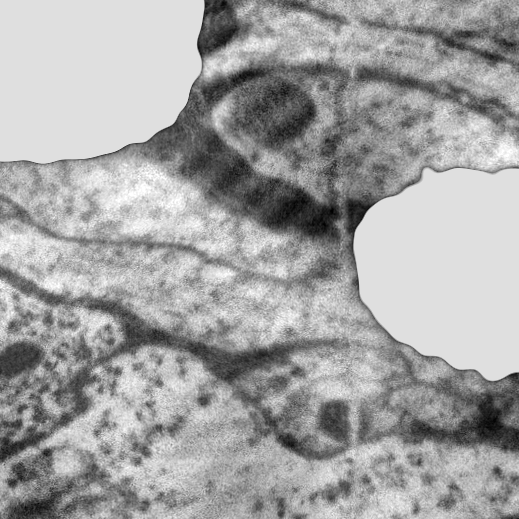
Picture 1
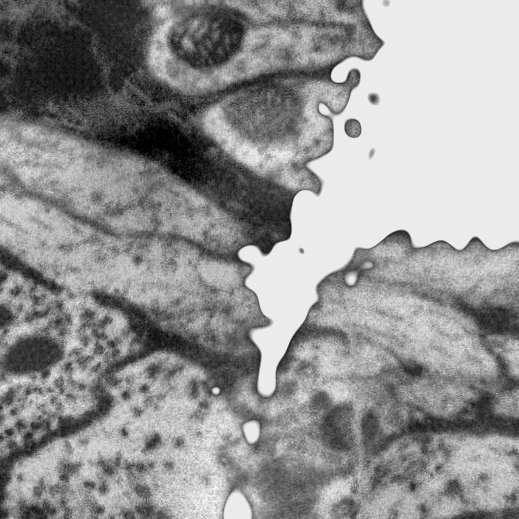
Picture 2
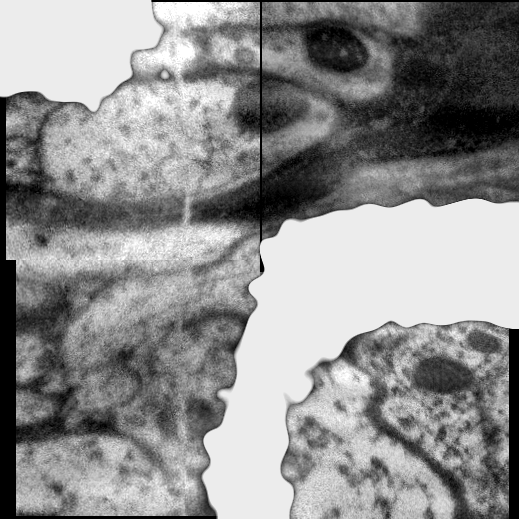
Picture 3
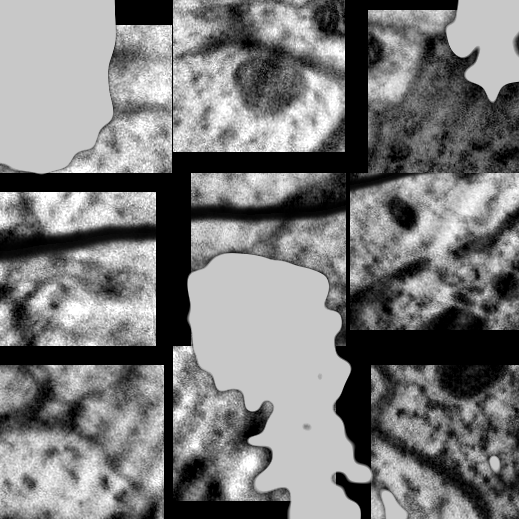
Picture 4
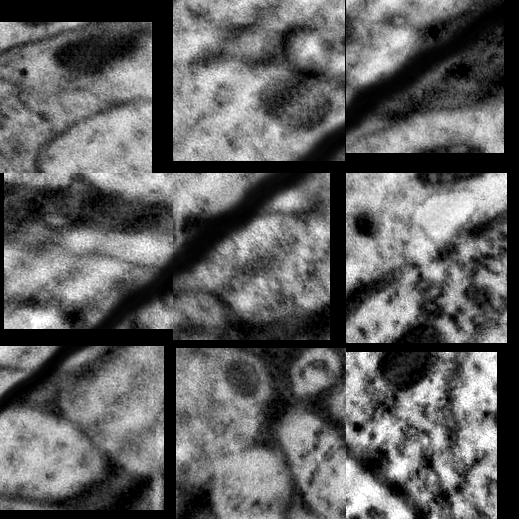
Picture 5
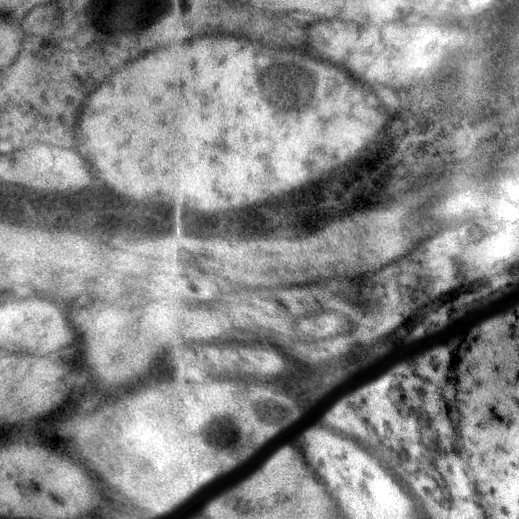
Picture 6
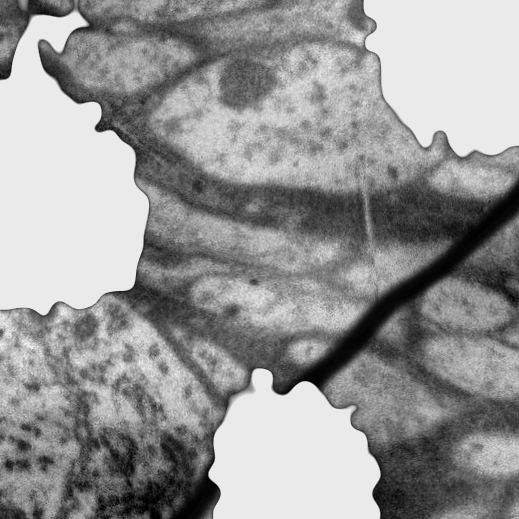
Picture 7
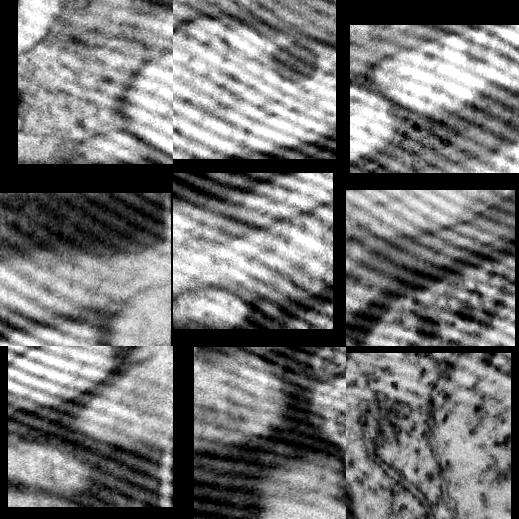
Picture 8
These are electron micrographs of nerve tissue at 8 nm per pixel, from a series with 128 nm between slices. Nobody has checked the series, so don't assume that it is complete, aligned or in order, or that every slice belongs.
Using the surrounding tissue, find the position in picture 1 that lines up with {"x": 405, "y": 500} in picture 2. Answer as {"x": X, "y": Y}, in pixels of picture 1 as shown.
{"x": 397, "y": 500}

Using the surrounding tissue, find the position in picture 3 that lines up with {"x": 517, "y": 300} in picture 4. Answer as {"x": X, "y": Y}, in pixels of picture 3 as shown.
{"x": 483, "y": 354}

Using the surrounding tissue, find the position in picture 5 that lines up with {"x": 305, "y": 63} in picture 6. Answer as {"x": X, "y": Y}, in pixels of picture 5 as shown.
{"x": 316, "y": 71}

